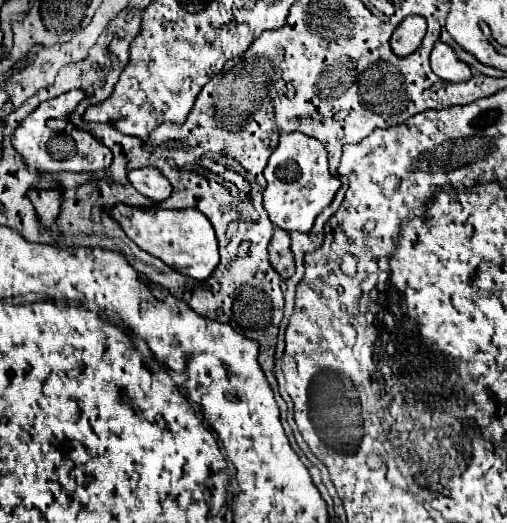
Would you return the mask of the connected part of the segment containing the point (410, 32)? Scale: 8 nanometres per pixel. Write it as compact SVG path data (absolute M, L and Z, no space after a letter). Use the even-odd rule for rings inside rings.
M407 16L397 30L393 32L389 44L393 54L397 56L409 56L411 52L417 50L417 46L421 44L421 38L425 36L427 30L427 22L421 16Z

